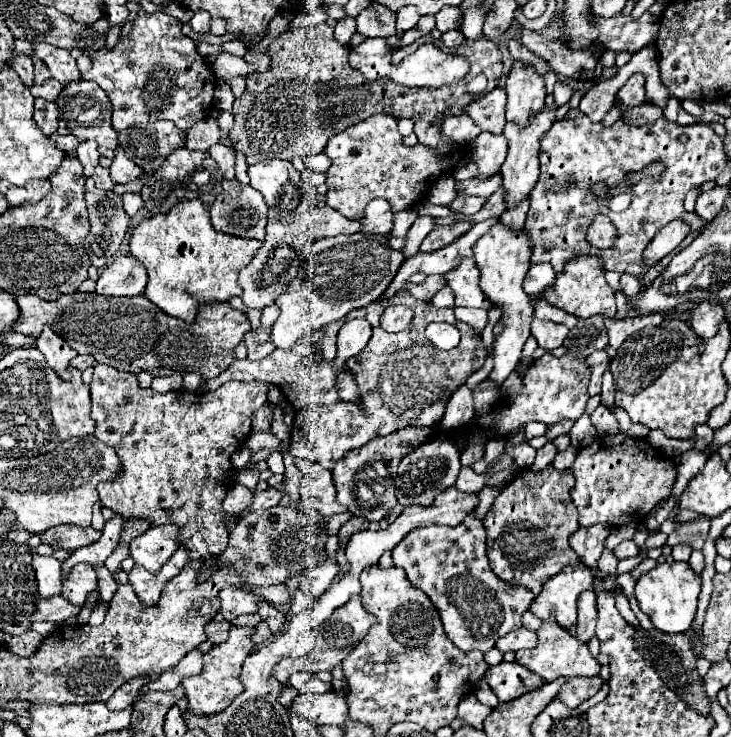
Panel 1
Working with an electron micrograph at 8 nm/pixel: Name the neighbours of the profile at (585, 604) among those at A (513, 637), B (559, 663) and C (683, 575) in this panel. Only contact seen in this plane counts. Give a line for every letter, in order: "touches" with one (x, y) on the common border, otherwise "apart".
A: apart
B: touches (580, 639)
C: apart

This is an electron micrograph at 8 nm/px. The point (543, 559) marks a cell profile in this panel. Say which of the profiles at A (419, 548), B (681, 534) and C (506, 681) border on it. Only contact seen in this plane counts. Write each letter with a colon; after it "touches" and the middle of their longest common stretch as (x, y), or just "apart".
A: touches (492, 569)
B: apart
C: apart

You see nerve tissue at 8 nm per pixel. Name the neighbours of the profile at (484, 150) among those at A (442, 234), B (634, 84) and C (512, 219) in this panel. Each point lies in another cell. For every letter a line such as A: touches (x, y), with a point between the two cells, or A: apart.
A: apart
B: apart
C: apart

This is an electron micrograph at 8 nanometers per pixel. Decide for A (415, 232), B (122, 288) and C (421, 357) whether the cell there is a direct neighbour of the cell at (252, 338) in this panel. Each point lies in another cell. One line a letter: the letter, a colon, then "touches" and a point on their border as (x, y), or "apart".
A: apart
B: apart
C: touches (263, 357)

